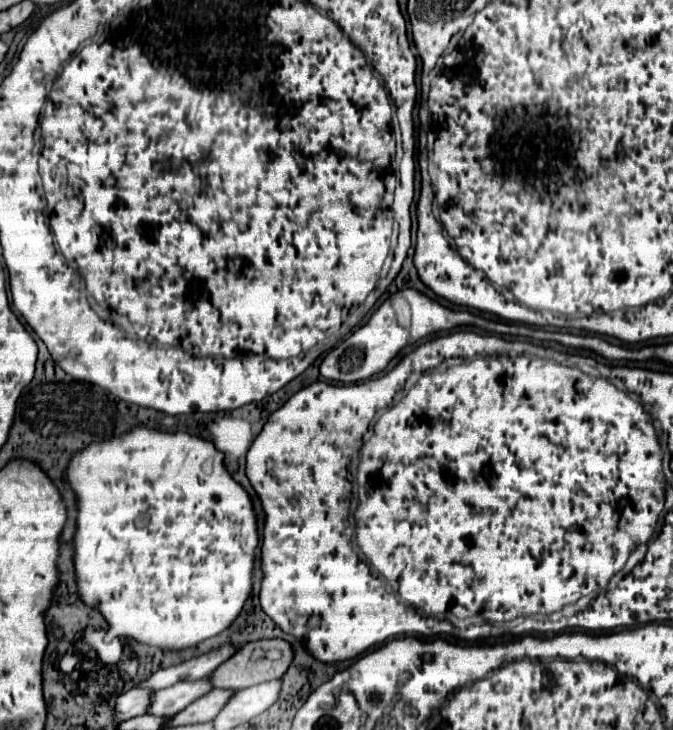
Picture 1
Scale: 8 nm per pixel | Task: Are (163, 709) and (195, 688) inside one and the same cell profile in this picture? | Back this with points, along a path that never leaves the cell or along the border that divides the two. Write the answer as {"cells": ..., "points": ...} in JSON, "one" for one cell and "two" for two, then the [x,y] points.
{"cells":"one","points":[[175,695]]}

